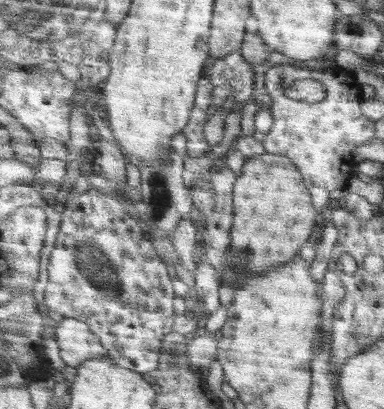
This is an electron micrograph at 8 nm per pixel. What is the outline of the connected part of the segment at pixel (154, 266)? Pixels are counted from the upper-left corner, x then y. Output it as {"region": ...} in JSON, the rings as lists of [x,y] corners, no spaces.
{"region":[[[93,187],[82,194],[67,195],[66,199],[67,207],[62,213],[56,245],[49,261],[49,284],[45,293],[47,306],[52,313],[88,323],[101,337],[114,362],[148,375],[159,369],[162,351],[166,349],[163,339],[174,332],[177,324],[177,298],[170,269],[153,241],[144,235],[140,221],[124,211],[122,201],[108,195],[102,188]]]}

